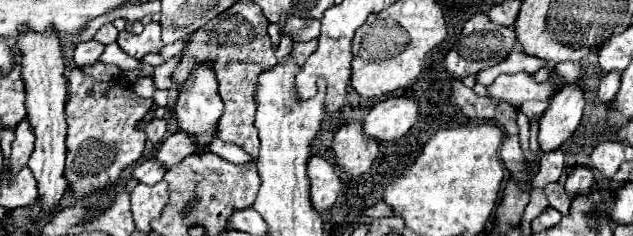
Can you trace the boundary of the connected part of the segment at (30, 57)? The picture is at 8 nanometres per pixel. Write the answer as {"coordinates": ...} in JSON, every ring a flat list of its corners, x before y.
{"coordinates":[[21,28,17,46,21,48,21,64,23,64,23,80,27,84,27,118,35,132,35,150,29,160,29,168,35,174,39,198,43,200,43,216,49,216,51,210,59,204,67,190,67,182,63,178,65,168,65,100,67,100,67,80,63,78,63,54,59,46,59,36,51,30,37,34]]}

